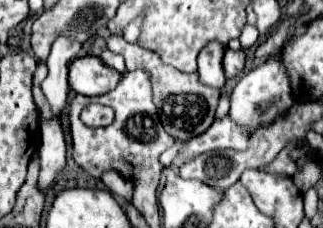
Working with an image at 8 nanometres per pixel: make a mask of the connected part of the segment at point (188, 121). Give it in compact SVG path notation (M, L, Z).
M110 35L110 39L106 43L108 43L110 51L120 53L124 57L128 71L142 69L142 71L146 71L150 75L152 101L154 101L154 105L158 109L158 115L160 115L160 121L162 121L164 129L174 139L182 139L182 141L192 139L192 137L204 133L212 125L214 111L216 111L216 105L218 105L218 99L220 99L220 91L214 91L212 87L202 87L202 83L198 83L196 73L188 75L188 73L176 71L174 67L162 63L162 59L156 53L128 43L122 35Z

